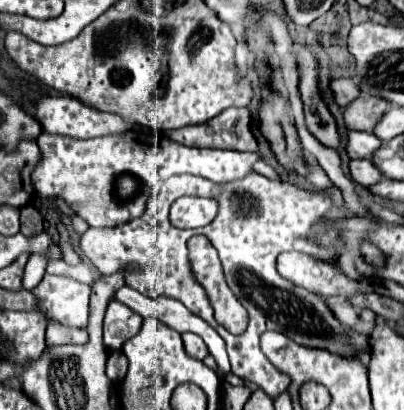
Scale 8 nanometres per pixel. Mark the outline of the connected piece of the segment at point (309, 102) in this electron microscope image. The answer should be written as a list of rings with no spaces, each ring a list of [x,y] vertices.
[[[295,44],[295,54],[299,60],[299,68],[301,68],[299,90],[301,90],[307,128],[325,146],[337,148],[339,146],[339,134],[337,134],[335,118],[327,110],[327,106],[325,106],[325,102],[317,90],[317,62],[305,46]]]

